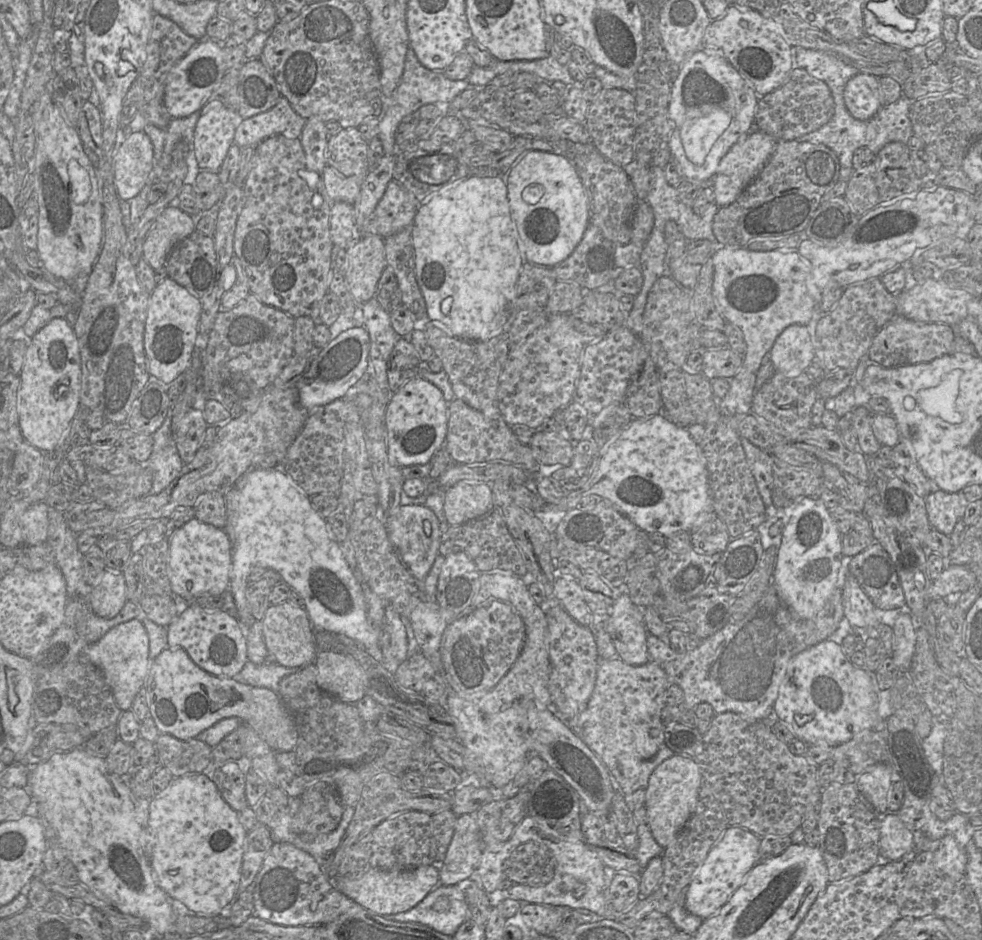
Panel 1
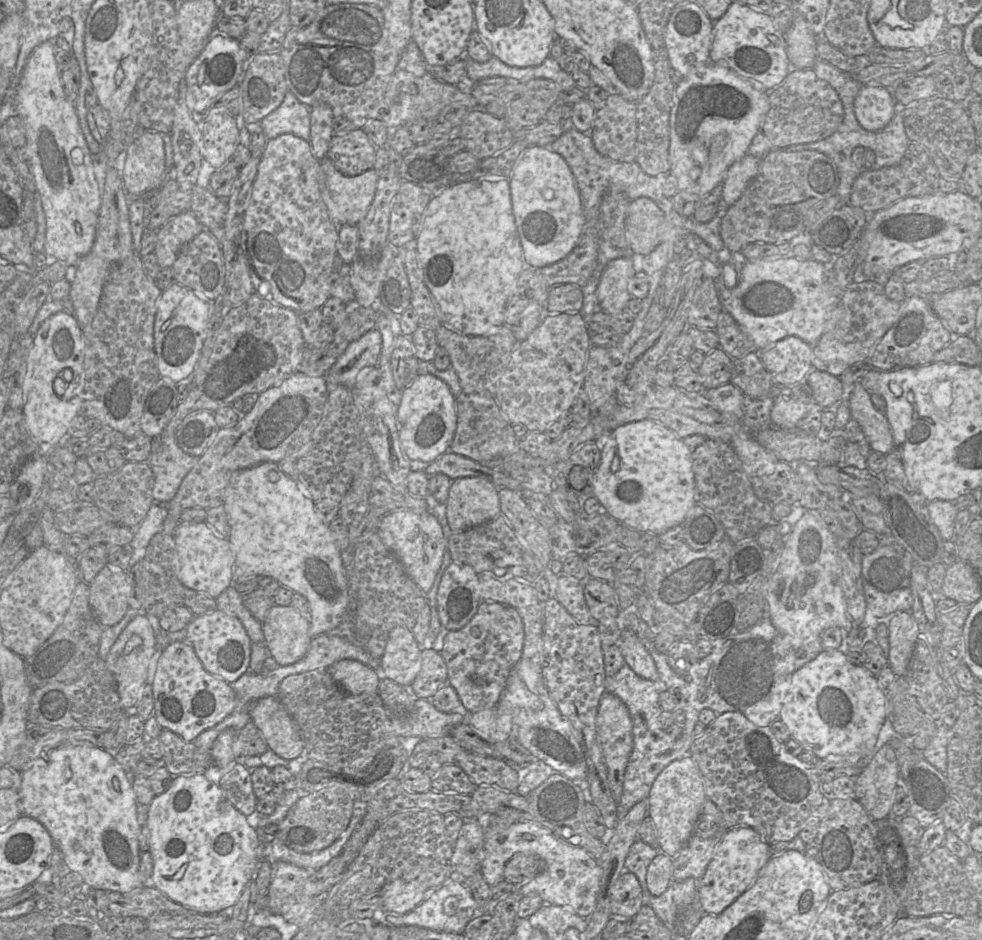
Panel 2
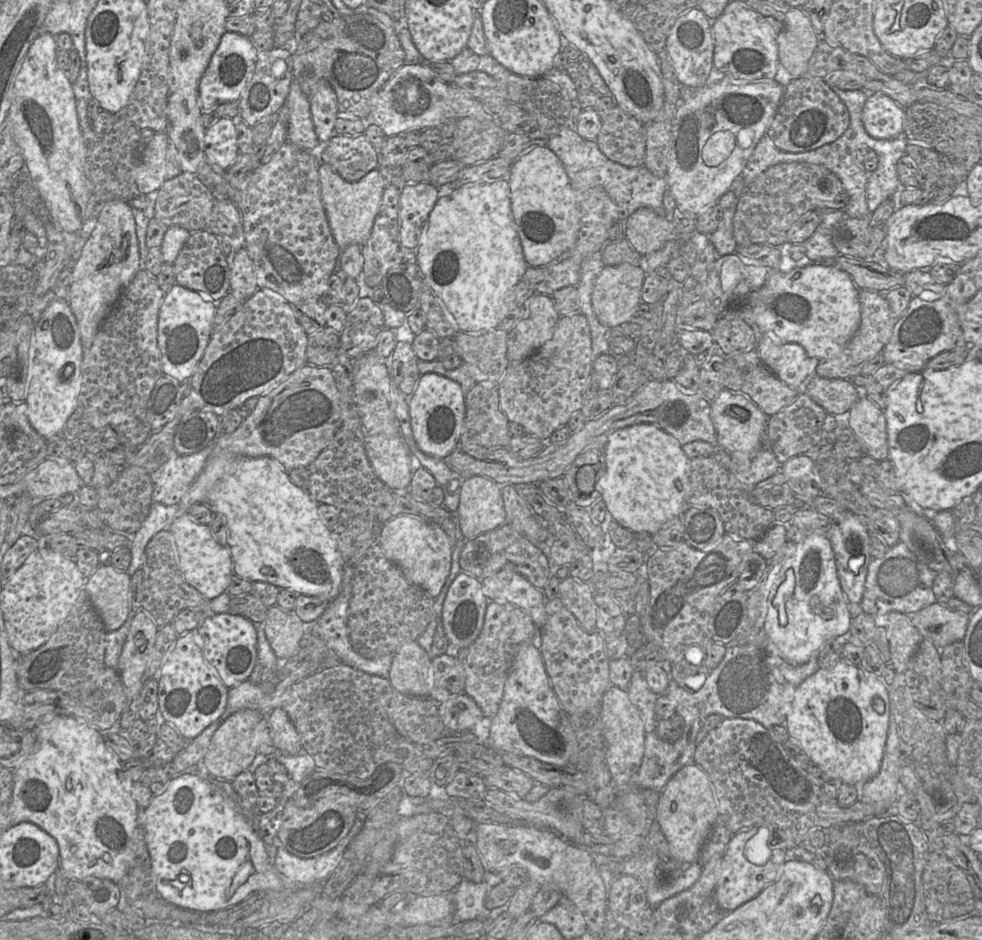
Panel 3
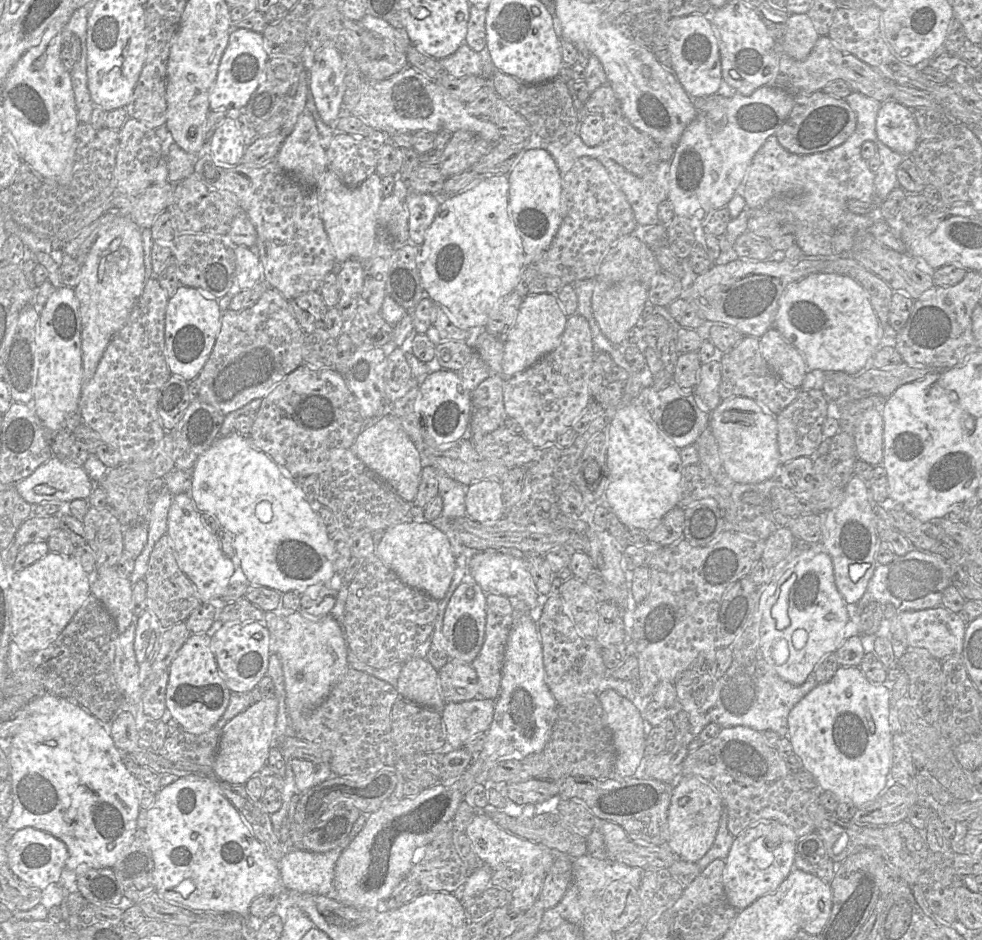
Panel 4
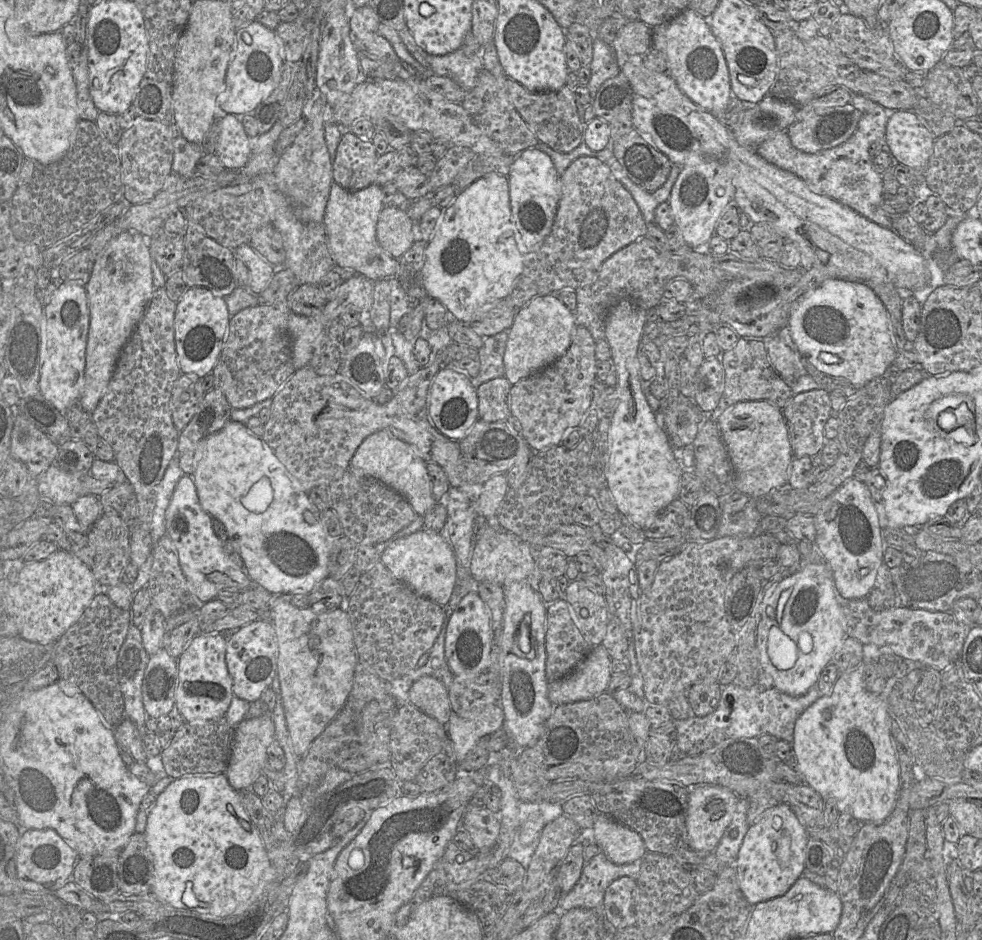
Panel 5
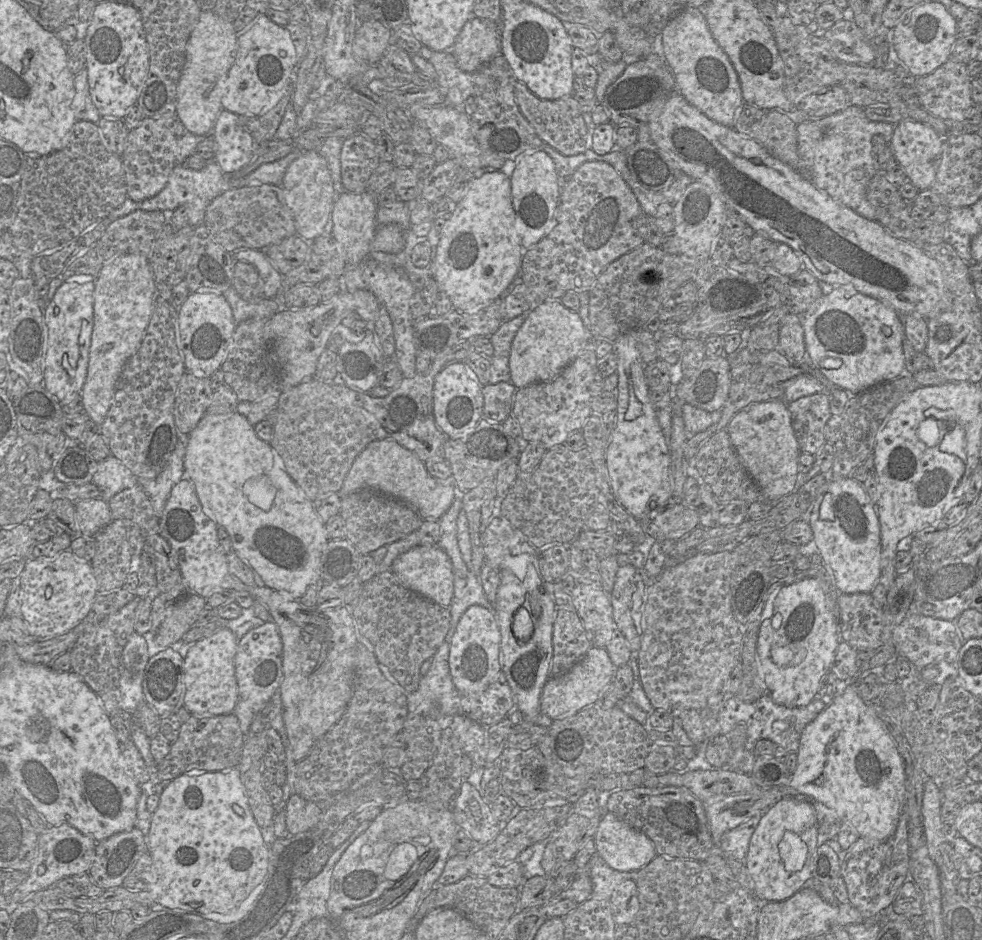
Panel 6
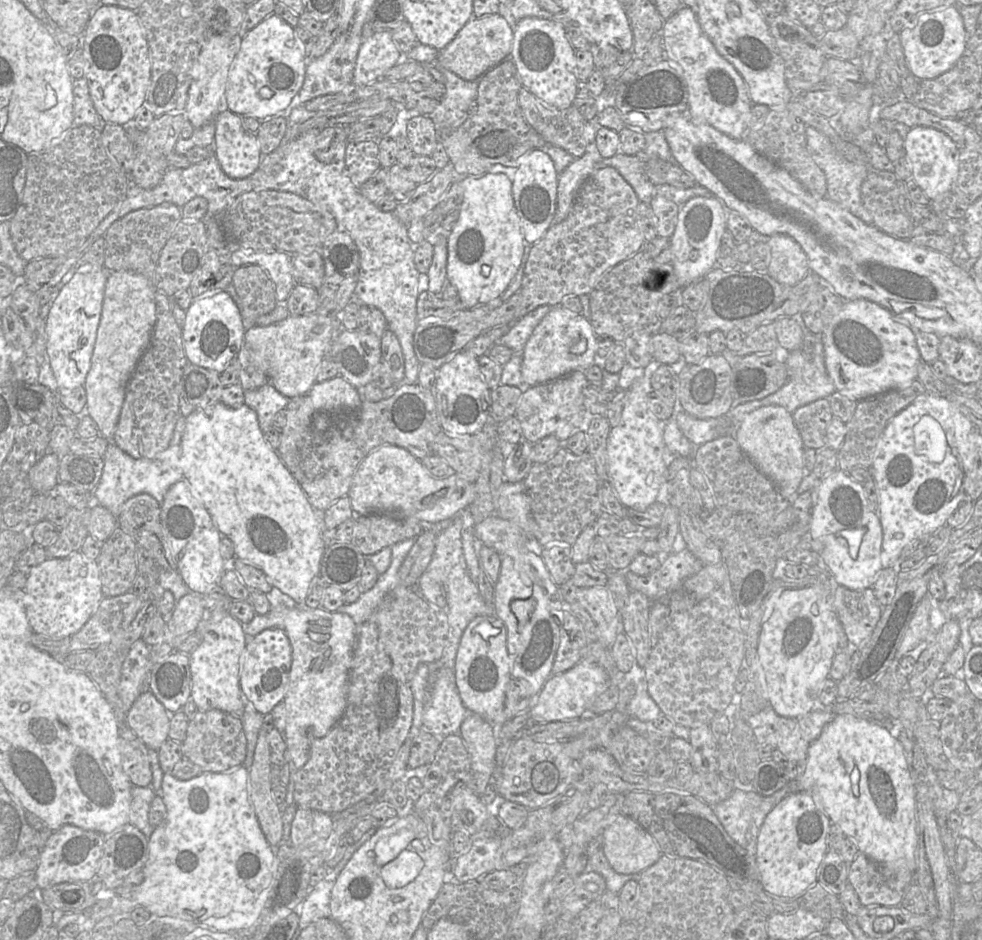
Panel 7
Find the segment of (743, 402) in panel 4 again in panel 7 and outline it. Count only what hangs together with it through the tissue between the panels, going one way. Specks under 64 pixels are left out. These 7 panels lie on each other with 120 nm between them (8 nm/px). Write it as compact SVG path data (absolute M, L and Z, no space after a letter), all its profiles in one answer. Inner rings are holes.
M762 406L746 415L735 427L733 436L745 455L774 482L781 496L792 500L808 471L804 464L804 445L792 414L781 406Z

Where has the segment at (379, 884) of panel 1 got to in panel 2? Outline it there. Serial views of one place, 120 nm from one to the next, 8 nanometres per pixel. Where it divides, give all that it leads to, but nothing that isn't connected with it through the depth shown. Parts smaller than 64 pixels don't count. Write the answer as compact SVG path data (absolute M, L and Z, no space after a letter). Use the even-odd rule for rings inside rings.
M394 880L384 885L378 895L384 911L404 914L418 906L428 894L417 882Z

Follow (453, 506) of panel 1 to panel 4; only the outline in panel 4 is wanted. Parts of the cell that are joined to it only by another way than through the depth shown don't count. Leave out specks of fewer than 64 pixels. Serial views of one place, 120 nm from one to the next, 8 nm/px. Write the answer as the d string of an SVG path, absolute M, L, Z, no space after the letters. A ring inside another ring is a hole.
M480 480L468 486L466 515L472 520L496 522L505 514L501 480Z

